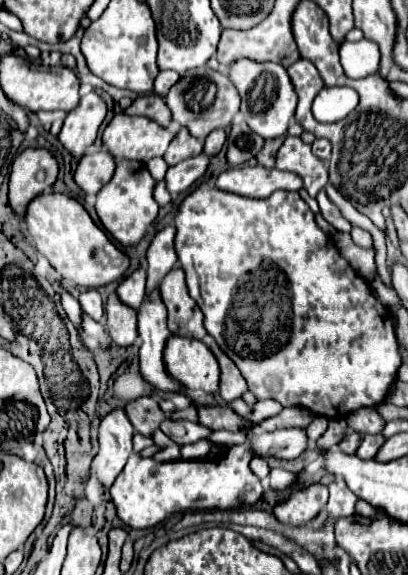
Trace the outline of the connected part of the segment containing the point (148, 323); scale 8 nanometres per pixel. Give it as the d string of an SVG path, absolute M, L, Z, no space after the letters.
M159 287L153 293L149 293L149 297L145 297L139 309L137 329L141 337L141 349L139 349L141 375L161 391L167 391L167 393L183 391L181 385L167 375L163 365L163 349L171 333L167 329L167 313L161 301Z

